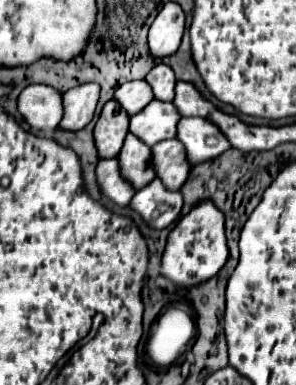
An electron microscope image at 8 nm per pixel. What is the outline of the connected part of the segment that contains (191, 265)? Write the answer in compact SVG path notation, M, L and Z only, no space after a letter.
M205 201L191 209L191 213L185 215L169 233L161 271L177 285L199 285L217 275L219 269L225 265L227 257L229 249L225 239L225 217L211 201Z

